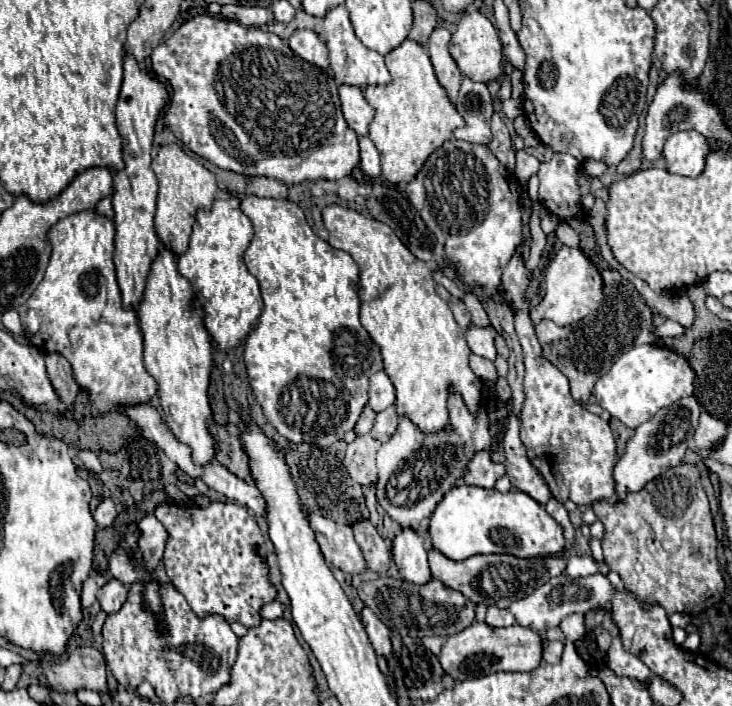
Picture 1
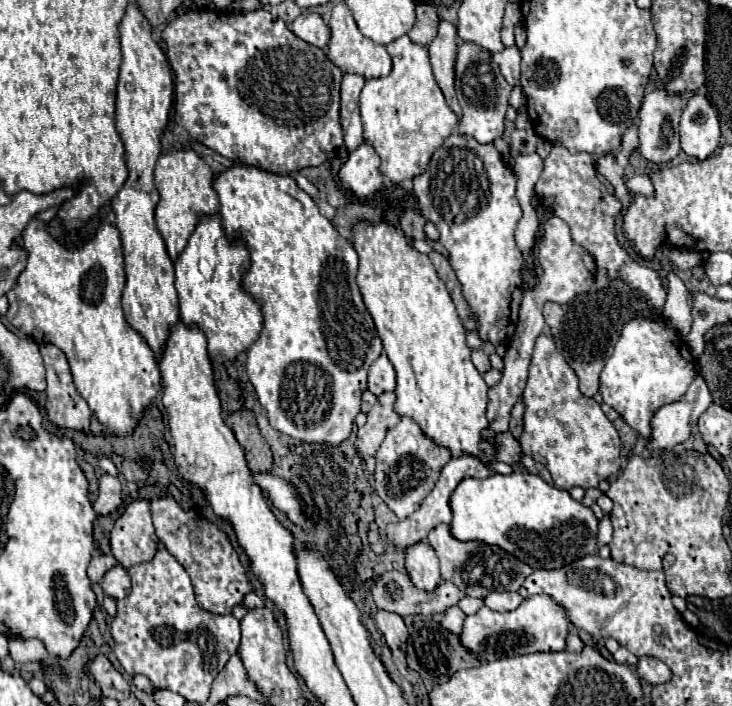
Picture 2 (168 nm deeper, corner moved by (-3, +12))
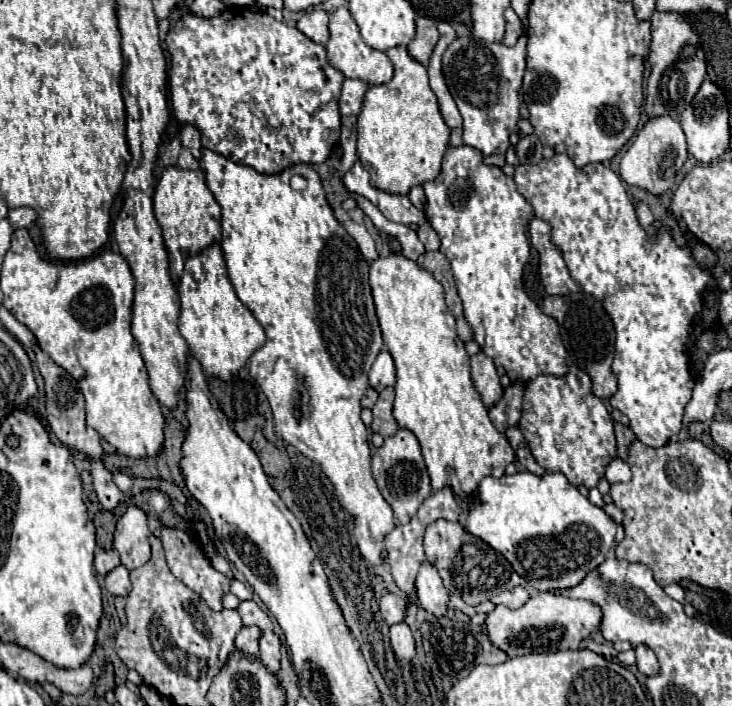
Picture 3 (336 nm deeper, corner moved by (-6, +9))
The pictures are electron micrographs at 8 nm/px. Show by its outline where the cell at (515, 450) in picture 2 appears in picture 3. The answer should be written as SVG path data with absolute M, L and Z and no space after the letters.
M403 255L379 257L377 261L373 261L369 271L369 283L373 289L373 301L381 323L383 341L387 343L387 349L391 351L397 367L393 417L399 427L409 429L417 437L433 491L449 487L463 503L467 503L475 497L473 493L477 493L483 477L501 477L505 473L505 467L515 459L515 453L507 437L493 427L487 409L473 387L469 355L463 347L463 341L457 337L455 317L447 311L443 287L429 271L421 269L415 261Z

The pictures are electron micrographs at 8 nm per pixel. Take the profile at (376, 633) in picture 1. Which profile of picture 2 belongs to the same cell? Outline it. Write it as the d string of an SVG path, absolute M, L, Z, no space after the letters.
M378 610L374 620L376 620L378 630L384 634L386 644L390 646L390 650L392 652L400 650L400 646L408 638L408 630L404 626L404 620L398 614L392 614L392 612L386 612L386 610Z

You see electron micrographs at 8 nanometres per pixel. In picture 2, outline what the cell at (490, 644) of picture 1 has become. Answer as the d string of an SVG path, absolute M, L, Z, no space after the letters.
M532 596L520 604L520 608L512 612L494 612L488 606L482 606L476 614L466 616L464 630L460 634L462 646L478 656L480 662L492 662L498 658L532 654L532 652L558 652L566 650L564 638L568 634L568 620L564 610L548 596Z

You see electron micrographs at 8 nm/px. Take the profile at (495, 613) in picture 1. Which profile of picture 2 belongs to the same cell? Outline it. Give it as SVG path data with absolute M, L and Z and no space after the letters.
M490 592L488 596L488 608L496 610L496 612L510 612L516 610L522 604L522 596L518 592Z

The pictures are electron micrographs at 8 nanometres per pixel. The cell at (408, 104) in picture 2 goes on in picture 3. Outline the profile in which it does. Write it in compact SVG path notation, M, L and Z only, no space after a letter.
M405 47L389 49L387 57L395 67L395 75L389 83L373 85L365 93L357 123L357 155L361 165L371 173L373 187L393 195L407 195L411 187L423 185L439 175L451 129L439 115L427 69L415 63Z

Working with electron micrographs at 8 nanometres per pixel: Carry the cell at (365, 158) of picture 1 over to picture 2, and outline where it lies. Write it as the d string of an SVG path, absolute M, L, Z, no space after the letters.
M370 142L360 144L350 152L348 162L340 168L340 182L350 188L358 198L374 198L384 186L384 176L380 172L380 156Z

